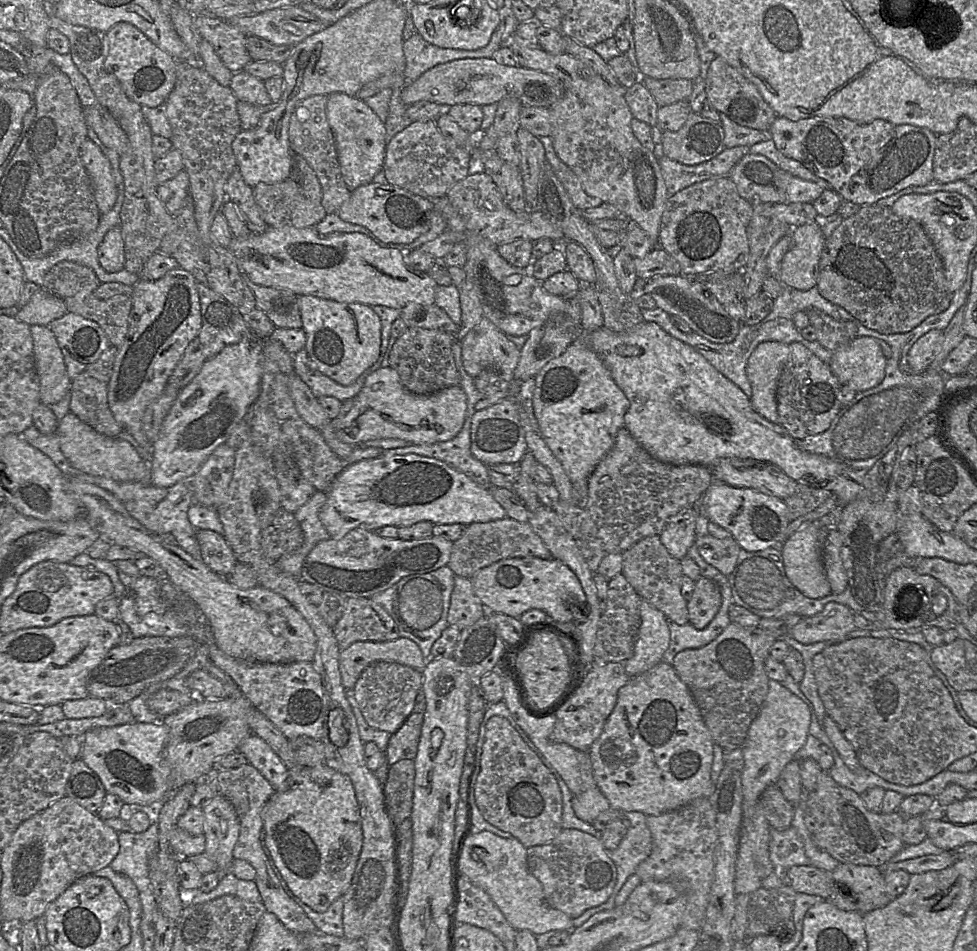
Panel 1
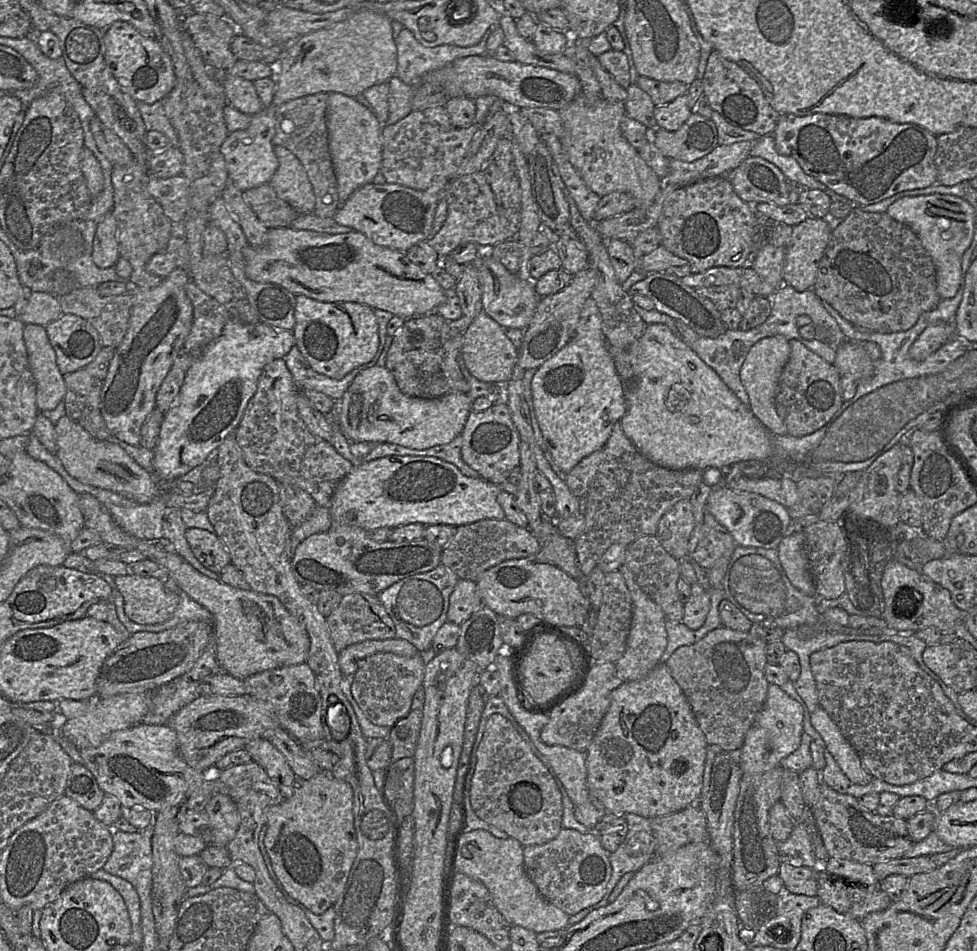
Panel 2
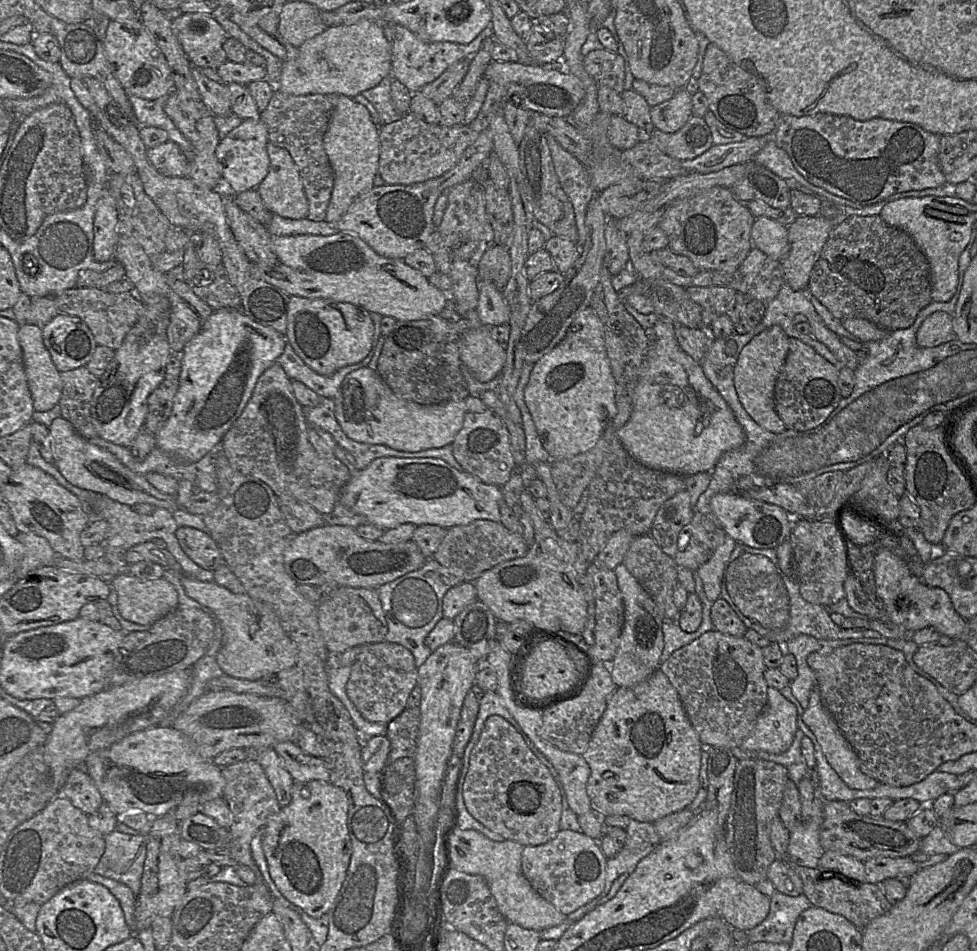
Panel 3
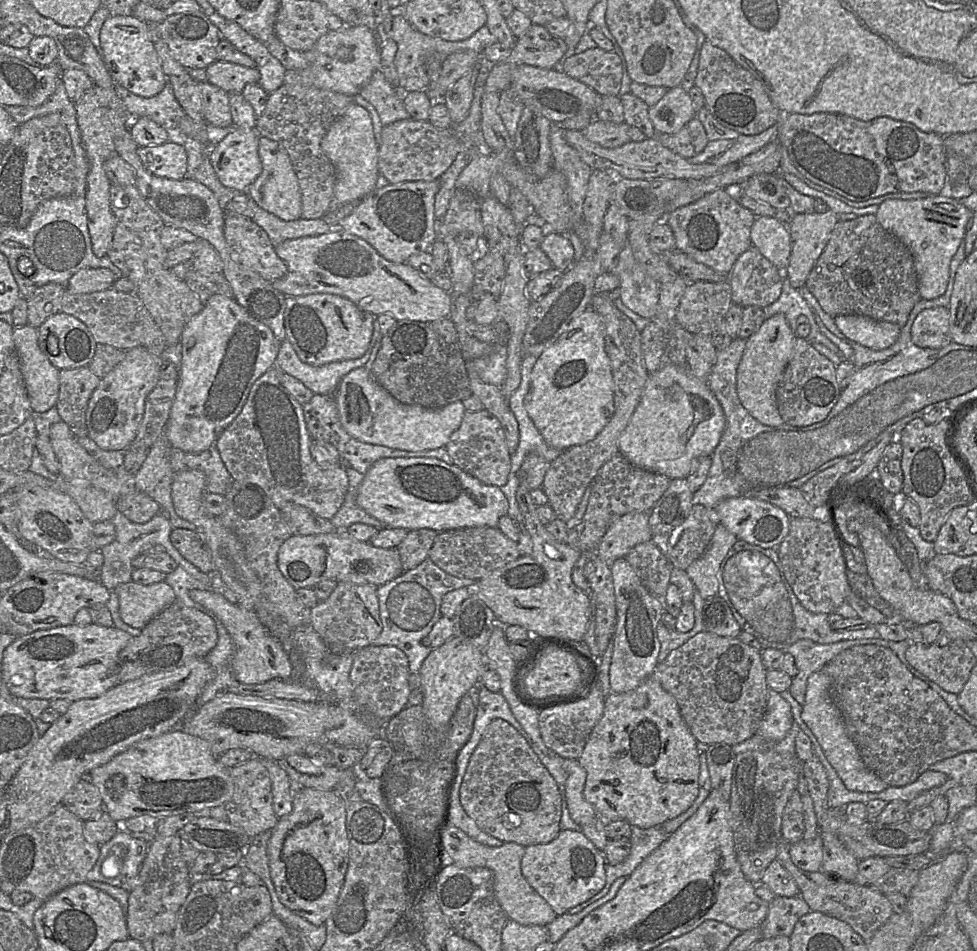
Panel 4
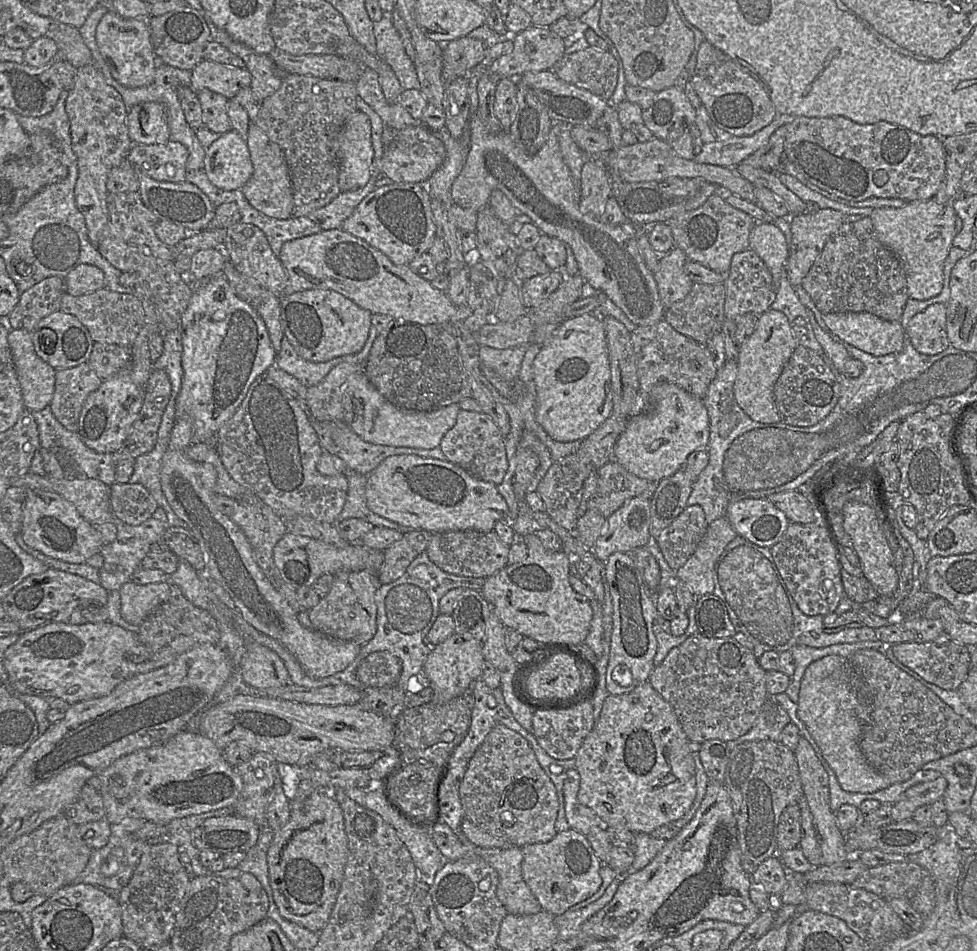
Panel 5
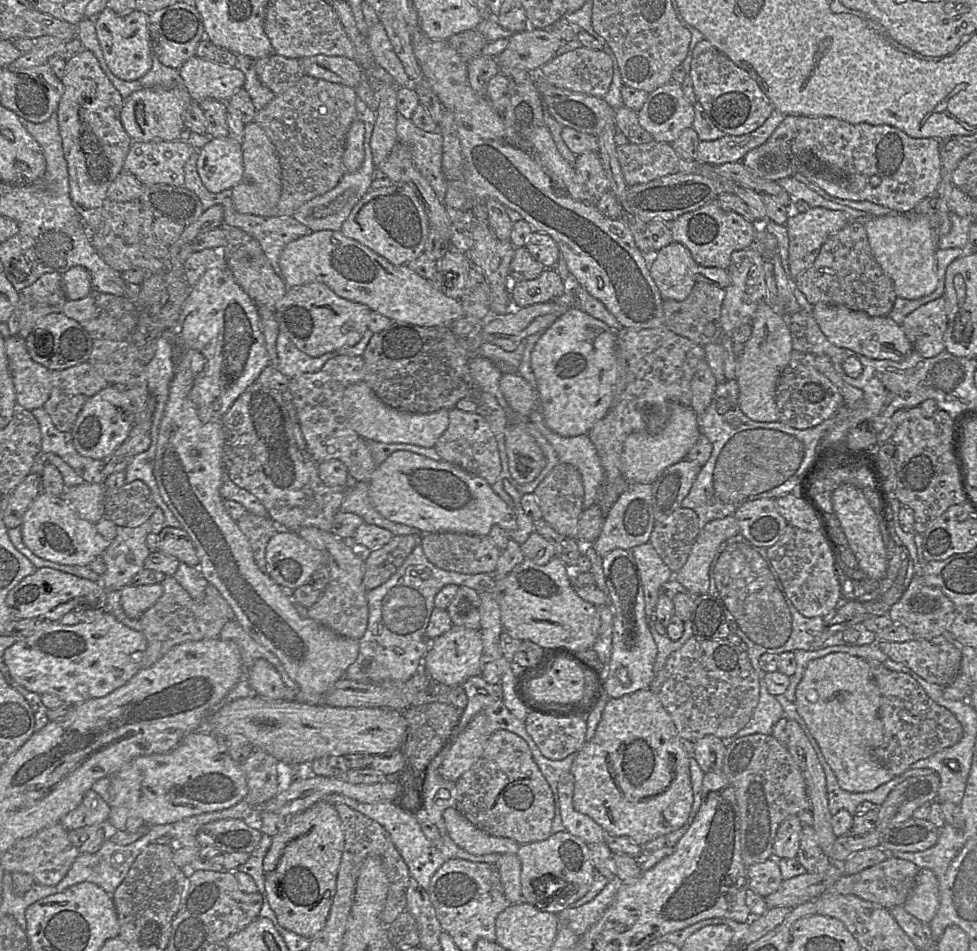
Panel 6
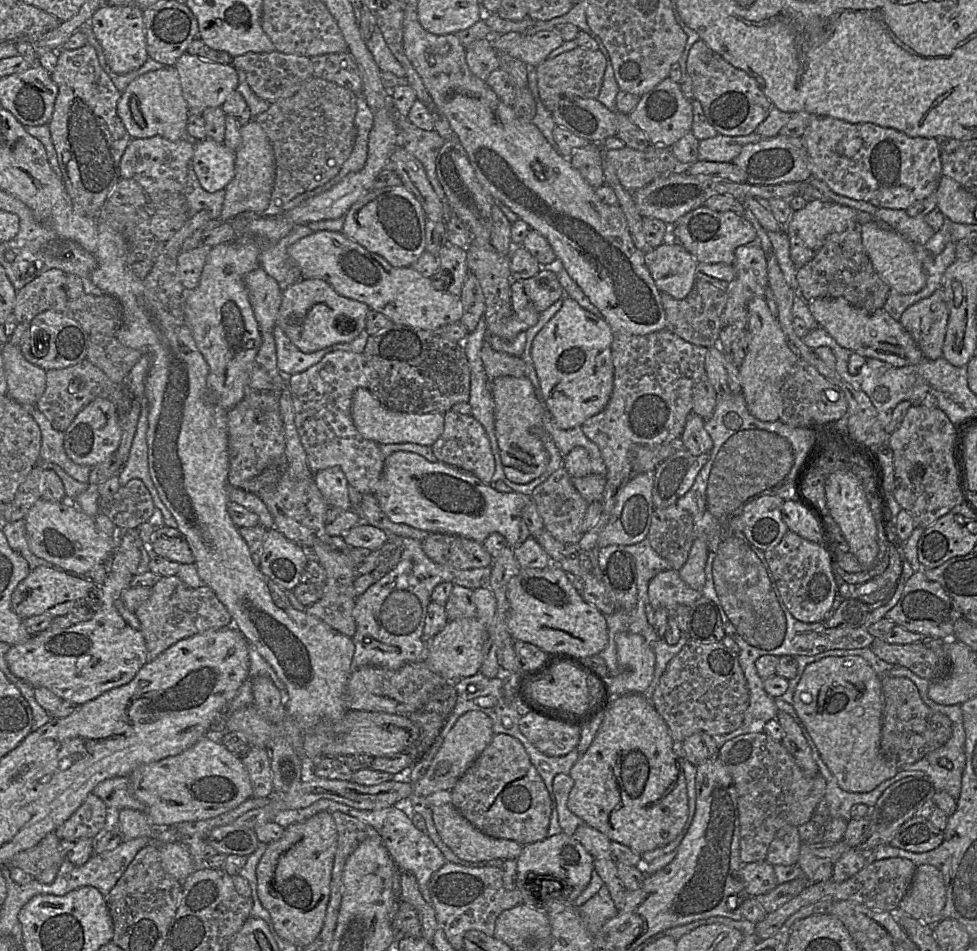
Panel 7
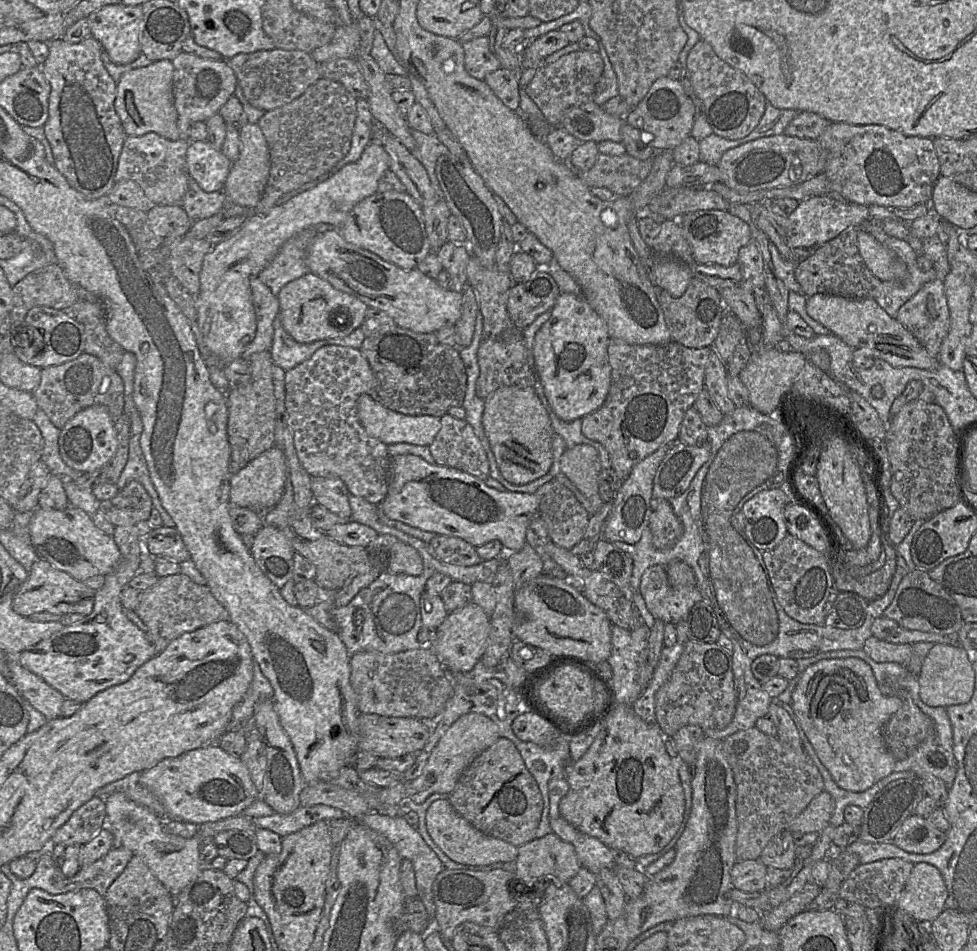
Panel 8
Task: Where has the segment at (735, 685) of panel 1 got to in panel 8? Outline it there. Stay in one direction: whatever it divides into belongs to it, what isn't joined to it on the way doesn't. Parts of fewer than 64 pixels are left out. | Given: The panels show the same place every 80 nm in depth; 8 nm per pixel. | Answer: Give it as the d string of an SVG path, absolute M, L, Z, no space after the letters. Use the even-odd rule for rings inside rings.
M688 640L683 646L683 652L670 677L654 696L656 723L666 737L672 737L686 725L702 729L724 729L736 711L732 654L716 642L698 643Z

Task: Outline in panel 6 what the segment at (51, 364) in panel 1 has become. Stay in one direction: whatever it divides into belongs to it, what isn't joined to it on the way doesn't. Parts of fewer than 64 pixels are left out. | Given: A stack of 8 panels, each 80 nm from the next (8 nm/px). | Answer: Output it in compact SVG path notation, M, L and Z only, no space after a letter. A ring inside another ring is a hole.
M10 335L4 346L17 403L30 411L43 407L51 392L51 370L31 358L25 338Z

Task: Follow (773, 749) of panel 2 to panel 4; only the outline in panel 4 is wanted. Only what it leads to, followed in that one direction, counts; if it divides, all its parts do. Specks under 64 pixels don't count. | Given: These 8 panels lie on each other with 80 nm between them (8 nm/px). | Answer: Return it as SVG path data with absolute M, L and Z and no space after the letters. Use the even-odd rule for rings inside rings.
M768 688L768 703L756 734L767 740L780 741L791 729L794 719L791 706L781 694Z

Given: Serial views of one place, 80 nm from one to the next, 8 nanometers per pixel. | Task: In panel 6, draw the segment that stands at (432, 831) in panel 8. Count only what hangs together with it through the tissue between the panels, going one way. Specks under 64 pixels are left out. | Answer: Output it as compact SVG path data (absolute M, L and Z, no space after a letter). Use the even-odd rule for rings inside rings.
M456 807L443 813L450 838L465 851L474 855L517 854L520 844L515 840L492 836L470 822Z

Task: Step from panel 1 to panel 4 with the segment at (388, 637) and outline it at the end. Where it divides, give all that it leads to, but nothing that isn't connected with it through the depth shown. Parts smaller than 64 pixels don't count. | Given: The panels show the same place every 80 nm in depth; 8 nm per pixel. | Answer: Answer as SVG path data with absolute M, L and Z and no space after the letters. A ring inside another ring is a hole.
M338 582L331 595L319 601L310 611L310 624L328 647L339 647L341 650L355 651L372 645L382 632L378 586L360 585L350 582Z

